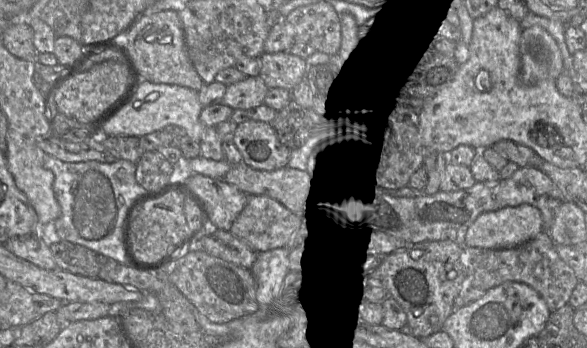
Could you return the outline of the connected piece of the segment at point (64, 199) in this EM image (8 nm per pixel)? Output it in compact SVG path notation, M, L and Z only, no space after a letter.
M45 153L43 165L54 174L53 191L61 208L60 216L54 221L54 237L87 247L120 264L126 264L126 210L146 190L136 180L136 163L124 159L113 163L95 160L68 163Z

